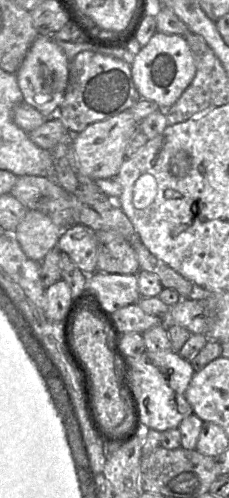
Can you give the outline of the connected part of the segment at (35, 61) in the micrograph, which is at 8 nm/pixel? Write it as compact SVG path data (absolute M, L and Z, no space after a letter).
M38 35L30 46L16 75L23 101L36 108L46 117L56 115L68 83L70 61L63 50L45 35Z

